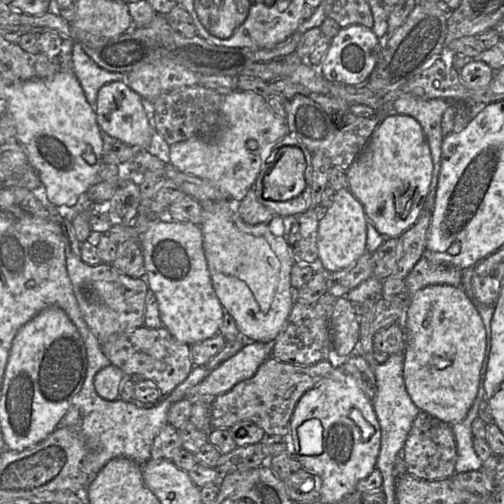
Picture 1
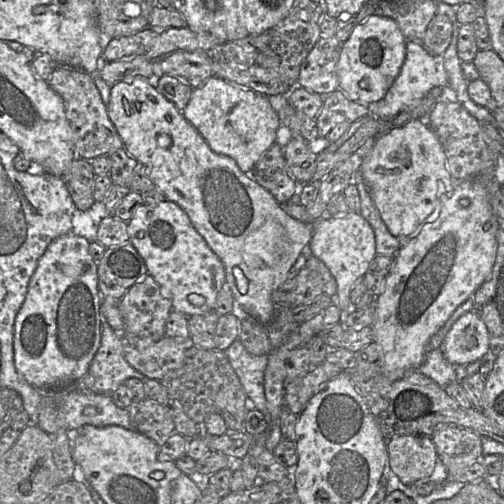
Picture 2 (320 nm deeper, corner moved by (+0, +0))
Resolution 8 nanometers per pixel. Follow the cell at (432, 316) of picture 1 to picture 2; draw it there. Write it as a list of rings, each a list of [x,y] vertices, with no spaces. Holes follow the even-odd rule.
[[[466,312],[452,325],[440,348],[445,359],[453,365],[486,358],[490,353],[487,326],[475,312]]]

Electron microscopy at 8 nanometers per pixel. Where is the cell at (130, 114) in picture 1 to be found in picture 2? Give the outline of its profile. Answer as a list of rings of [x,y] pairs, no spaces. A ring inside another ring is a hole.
[[[135,78],[131,81],[119,81],[112,85],[109,103],[107,105],[109,118],[115,126],[118,135],[122,139],[124,148],[129,155],[135,158],[139,165],[146,168],[146,174],[157,189],[163,193],[165,199],[176,203],[187,213],[196,231],[204,238],[211,250],[221,260],[225,268],[226,283],[230,287],[235,303],[238,304],[249,317],[262,325],[268,325],[273,320],[276,310],[271,299],[272,293],[278,290],[282,283],[286,280],[288,272],[293,267],[302,251],[308,251],[307,247],[312,237],[312,224],[298,221],[287,215],[271,193],[260,186],[250,175],[243,173],[234,159],[229,156],[215,153],[198,130],[184,117],[183,111],[179,111],[171,101],[158,92],[156,89],[158,80],[159,78],[154,78],[152,80]],[[235,267],[240,268],[248,280],[248,291],[246,294],[240,294],[237,289],[236,281],[233,277],[233,269]]]

